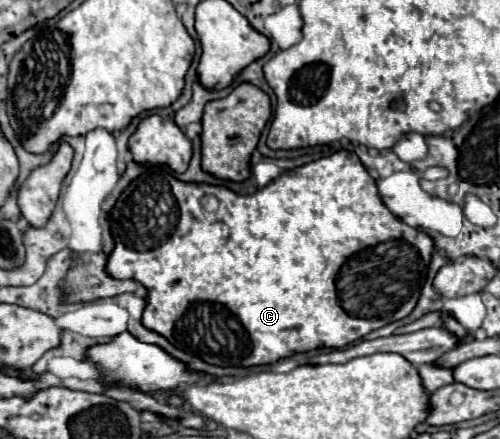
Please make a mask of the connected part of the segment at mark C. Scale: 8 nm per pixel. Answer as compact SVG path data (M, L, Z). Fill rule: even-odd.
M340 150L328 158L320 158L302 168L284 172L280 178L270 182L266 188L260 188L252 196L238 196L224 186L184 184L176 180L168 170L160 166L148 166L144 170L144 176L138 182L132 182L132 186L128 186L128 190L124 190L124 194L118 198L110 214L110 222L112 222L112 236L116 240L116 248L110 254L110 262L106 264L106 270L112 278L122 278L122 280L130 278L140 282L148 290L142 324L148 330L162 334L172 346L192 356L198 356L200 360L214 366L252 368L252 366L274 364L280 358L288 358L288 356L318 350L318 348L344 348L388 322L406 318L418 304L422 286L428 276L432 252L434 252L434 240L428 234L410 228L400 218L394 218L394 214L384 206L382 198L378 196L376 180L368 174L360 158L348 150Z

